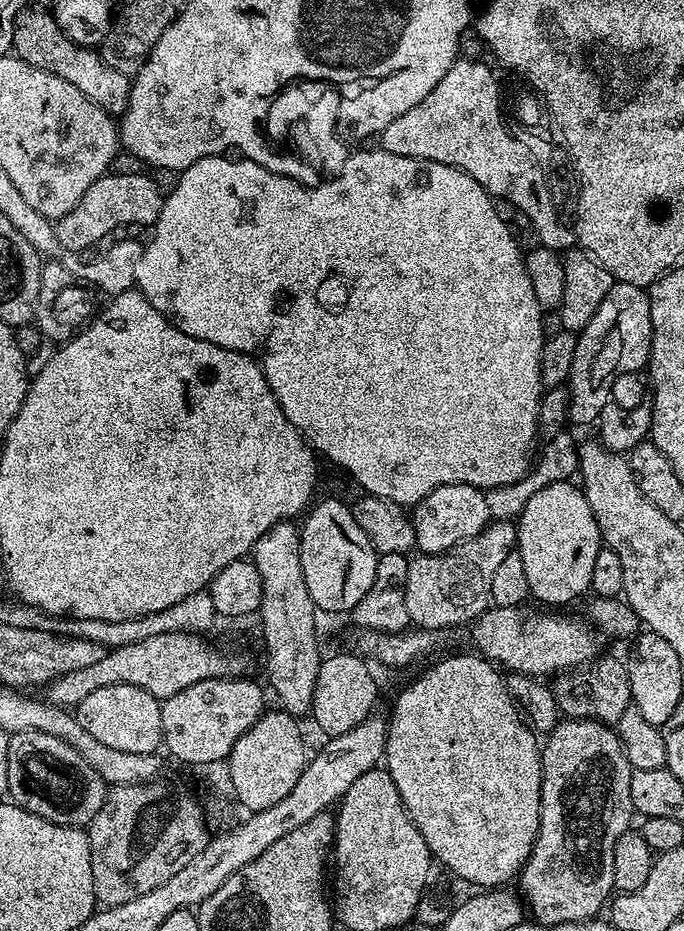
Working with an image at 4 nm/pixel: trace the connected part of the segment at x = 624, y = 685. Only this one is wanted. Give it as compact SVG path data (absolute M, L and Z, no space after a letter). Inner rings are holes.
M601 654L587 666L559 673L550 684L561 713L574 720L597 720L614 726L622 713L633 704L628 665L616 656Z

